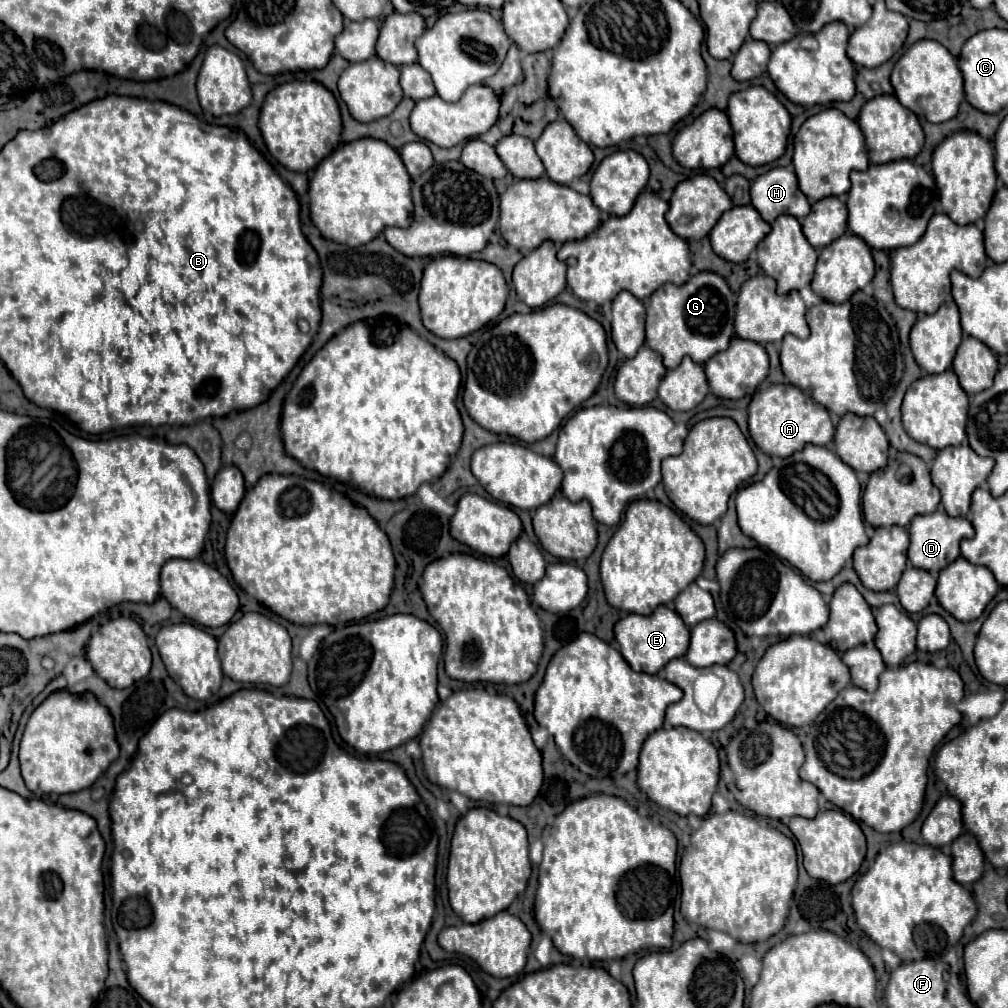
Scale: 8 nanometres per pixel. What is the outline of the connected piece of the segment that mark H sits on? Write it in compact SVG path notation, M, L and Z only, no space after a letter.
M776 167L752 181L752 205L766 223L778 215L804 219L810 213L810 201L798 187L798 177L792 167Z

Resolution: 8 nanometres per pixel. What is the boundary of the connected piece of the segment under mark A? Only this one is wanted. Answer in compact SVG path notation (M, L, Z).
M790 383L770 385L752 397L748 407L748 427L754 443L764 453L776 457L790 457L792 453L804 449L806 443L828 445L834 437L834 425L828 411Z

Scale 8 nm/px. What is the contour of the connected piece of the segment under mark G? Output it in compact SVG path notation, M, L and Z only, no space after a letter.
M700 271L692 275L684 285L666 283L650 297L646 313L646 343L664 357L664 365L674 369L684 355L690 355L696 363L706 363L708 357L724 351L734 337L736 297L726 283L714 271Z

